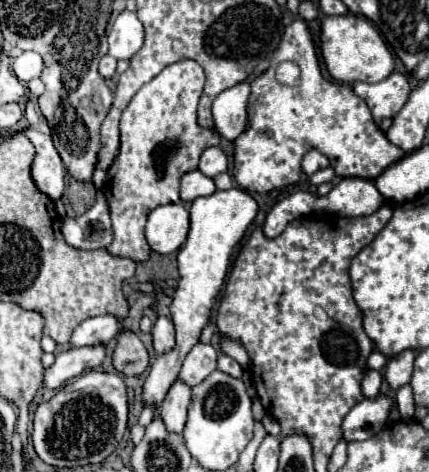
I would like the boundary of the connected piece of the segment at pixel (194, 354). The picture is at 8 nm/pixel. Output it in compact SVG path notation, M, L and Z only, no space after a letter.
M197 342L185 356L179 376L189 386L197 386L215 370L215 366L217 366L217 350L209 342Z

